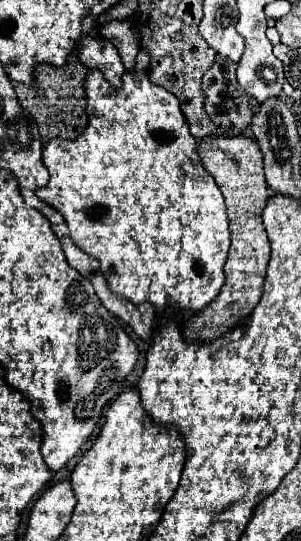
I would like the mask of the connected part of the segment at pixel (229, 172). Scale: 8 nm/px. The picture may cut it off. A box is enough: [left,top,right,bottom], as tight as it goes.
[184,134,270,340]

